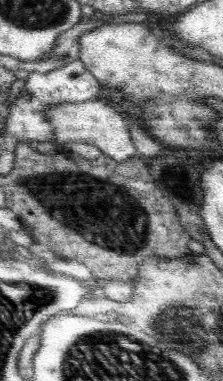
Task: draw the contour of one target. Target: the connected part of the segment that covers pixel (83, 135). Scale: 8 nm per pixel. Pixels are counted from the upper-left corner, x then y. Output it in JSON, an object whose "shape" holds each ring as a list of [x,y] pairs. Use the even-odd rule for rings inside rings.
{"shape":[[[98,98],[88,99],[86,102],[60,102],[56,106],[48,106],[44,116],[52,123],[52,136],[58,144],[65,142],[86,142],[96,146],[110,159],[124,163],[138,154],[132,137],[130,137],[130,122],[109,103]]]}

